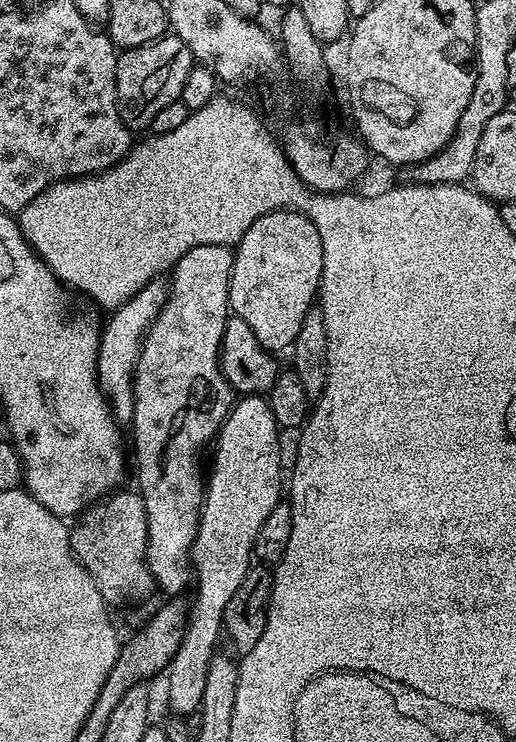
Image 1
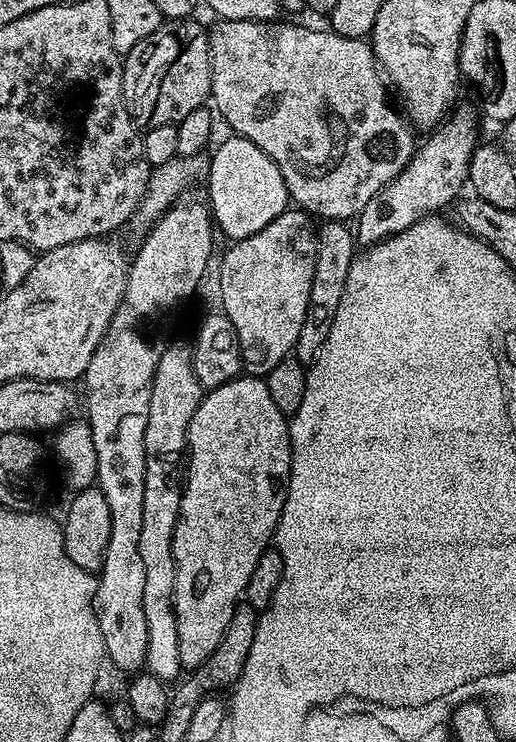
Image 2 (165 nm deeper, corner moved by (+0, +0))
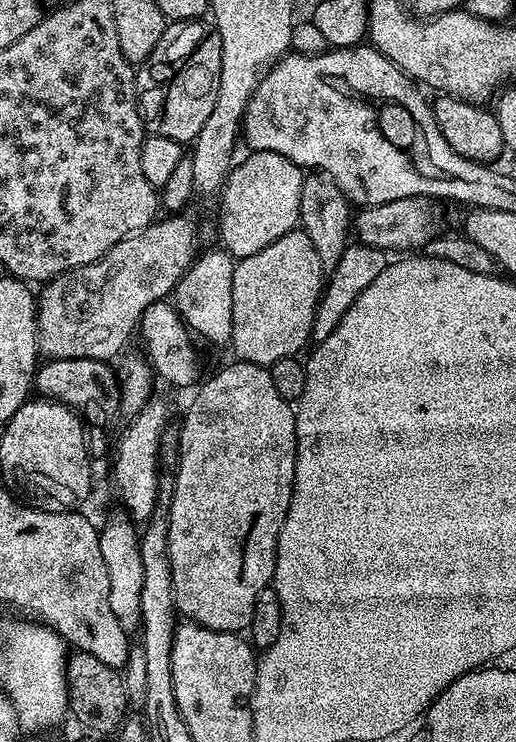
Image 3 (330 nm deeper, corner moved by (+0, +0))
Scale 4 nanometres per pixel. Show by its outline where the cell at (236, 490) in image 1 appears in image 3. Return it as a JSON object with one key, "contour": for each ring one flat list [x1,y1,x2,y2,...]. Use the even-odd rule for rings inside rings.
{"contour":[[236,360,231,363,226,365,221,372,214,373,208,381,205,379,195,389,195,392,197,391,196,397,193,398,192,405,189,406,188,413,184,416,184,425,178,428,178,463,174,468,172,499,166,508,168,513,168,557,174,578,177,613,185,621,201,624,210,630,243,633,252,620,254,602,258,602,258,594,262,594,262,590,273,583,276,575,278,534,282,530,282,522,286,522,286,514,290,510,290,498,294,486,296,413,293,405,284,400,282,394,278,394,271,371,265,365,247,364,244,360]]}

